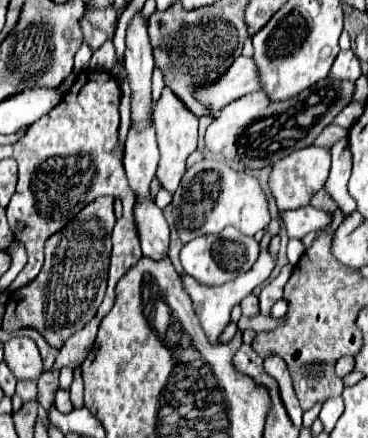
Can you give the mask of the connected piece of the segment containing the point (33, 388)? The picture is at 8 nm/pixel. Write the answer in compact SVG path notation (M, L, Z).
M26 380L17 382L16 393L21 397L23 402L36 399L37 392L37 385L33 381Z

